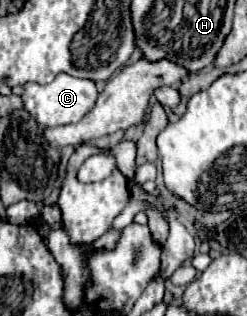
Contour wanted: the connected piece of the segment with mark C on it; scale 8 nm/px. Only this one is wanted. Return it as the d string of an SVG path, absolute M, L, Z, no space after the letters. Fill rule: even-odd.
M61 74L51 84L45 84L45 86L29 82L29 84L25 84L25 94L23 94L25 110L45 128L79 122L95 106L95 102L97 102L95 82L83 80L83 78L73 78L69 74Z

